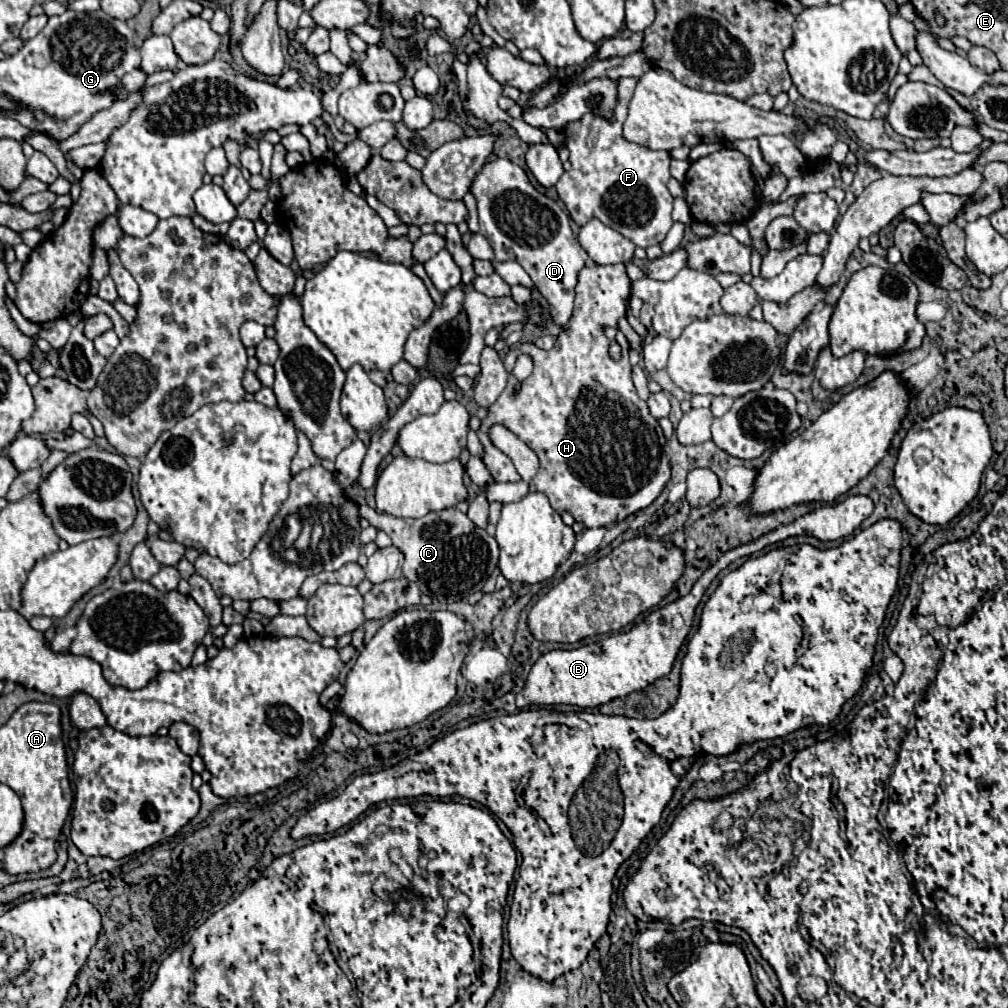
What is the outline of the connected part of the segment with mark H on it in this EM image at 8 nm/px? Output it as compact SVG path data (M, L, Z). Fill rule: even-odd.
M586 265L578 273L576 285L576 299L574 299L574 313L570 321L562 327L556 343L550 351L536 347L534 343L520 343L510 347L508 355L504 357L504 367L512 373L514 361L518 355L528 353L534 359L534 371L524 381L518 381L514 375L508 377L508 385L498 397L498 401L490 407L488 417L482 421L478 429L478 437L484 445L484 465L488 467L490 475L498 483L506 481L520 481L520 475L508 455L504 455L492 441L490 441L490 427L504 425L510 429L518 439L522 439L540 459L540 469L536 477L530 481L530 491L540 491L550 499L550 505L562 513L570 511L572 517L586 525L586 527L606 527L610 523L622 521L628 515L648 507L664 489L670 479L670 463L664 453L664 433L658 421L650 415L646 401L636 395L636 389L630 379L632 365L628 361L628 341L622 331L616 333L616 341L622 347L620 359L612 359L608 355L610 339L602 333L604 325L618 329L618 319L626 315L628 299L630 299L630 277L626 275L626 265Z

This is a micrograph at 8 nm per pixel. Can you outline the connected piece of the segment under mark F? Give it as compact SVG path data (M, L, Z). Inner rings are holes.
M622 77L616 85L618 99L612 119L586 113L582 119L568 123L562 129L572 169L558 179L558 197L578 225L598 217L608 227L626 235L634 245L658 245L674 223L670 217L672 195L666 189L670 179L670 155L668 151L652 151L624 139L622 123L628 115L628 99L632 99L636 79Z

